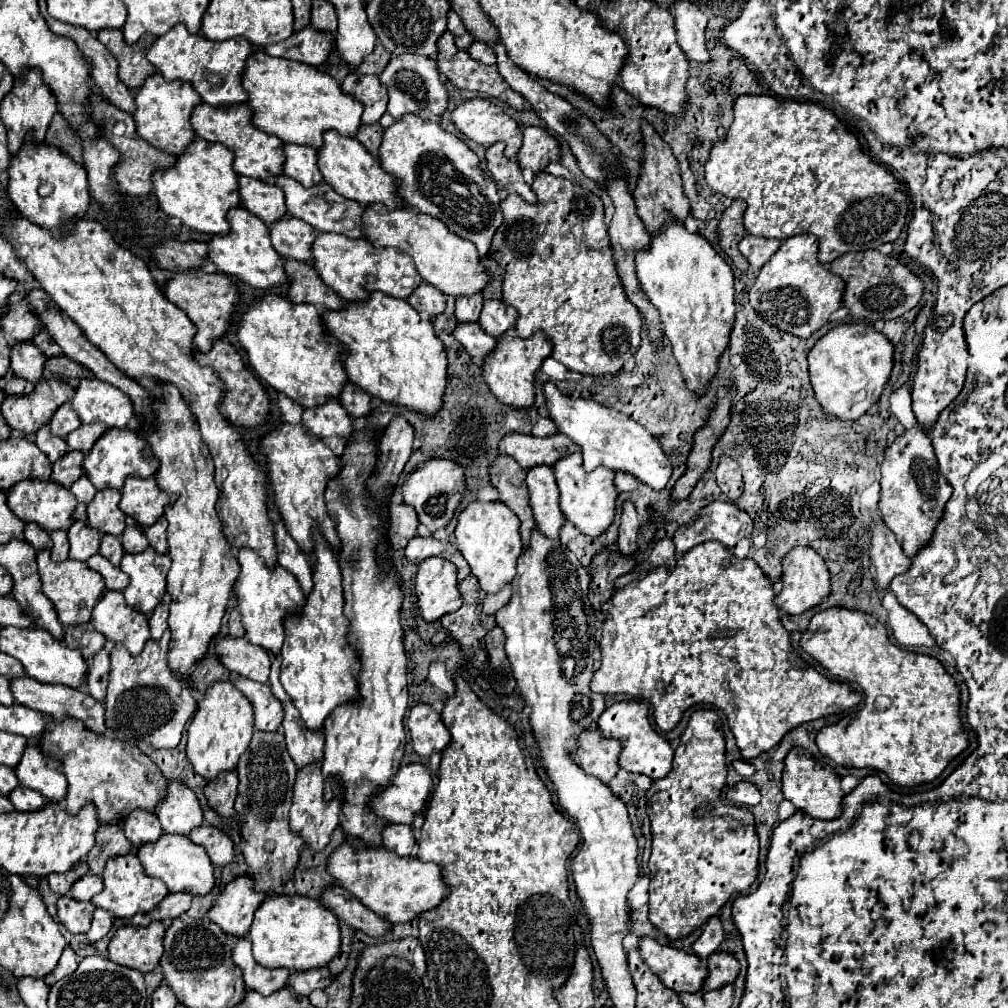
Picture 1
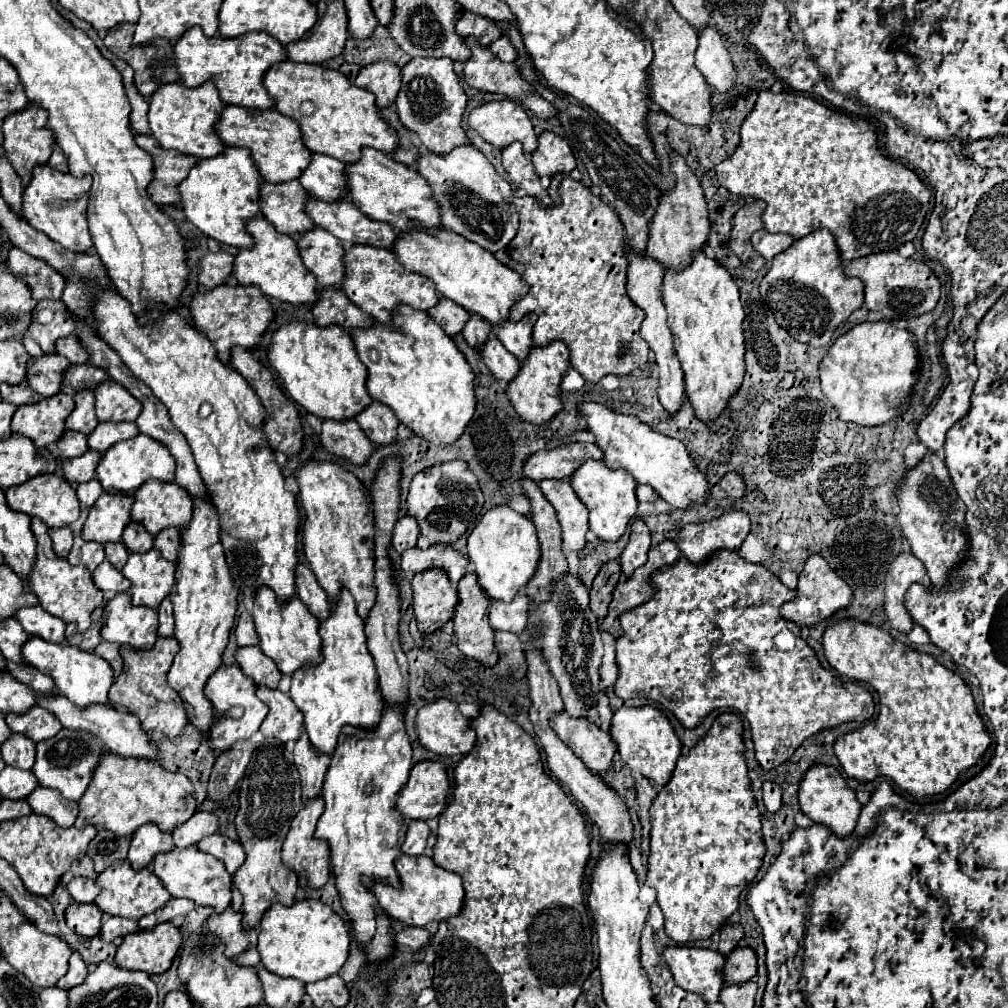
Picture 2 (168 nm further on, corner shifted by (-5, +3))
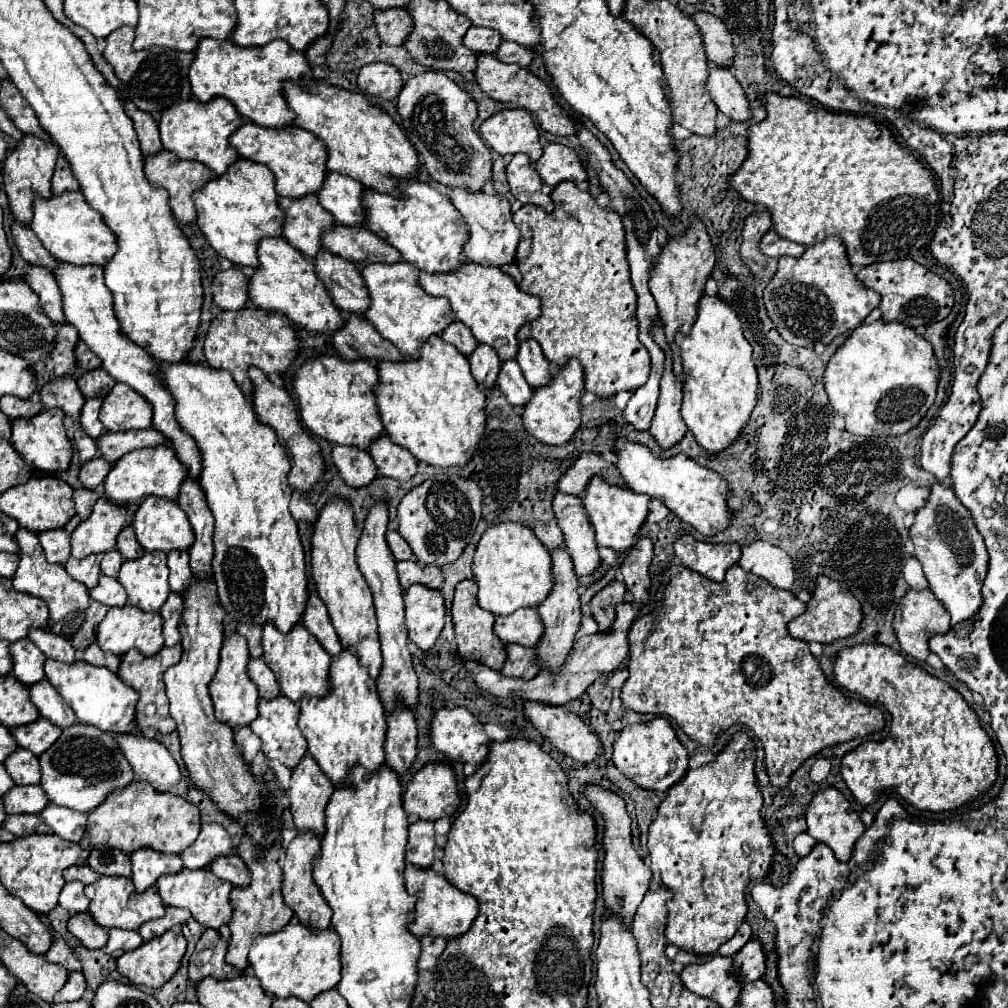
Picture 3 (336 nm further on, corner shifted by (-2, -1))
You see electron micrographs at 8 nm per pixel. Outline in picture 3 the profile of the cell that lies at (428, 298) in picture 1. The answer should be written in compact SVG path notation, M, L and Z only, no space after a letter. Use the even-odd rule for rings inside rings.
M454 322L442 332L442 340L456 346L458 352L462 352L466 358L474 352L474 346L478 346L478 340L470 334L470 330L462 322Z

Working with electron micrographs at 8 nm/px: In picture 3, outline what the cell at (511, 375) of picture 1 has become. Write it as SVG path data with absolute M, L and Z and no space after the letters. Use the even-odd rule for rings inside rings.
M570 360L564 368L560 368L560 376L552 378L552 382L544 388L534 390L532 400L524 408L524 428L542 444L562 446L566 444L574 432L580 428L580 398L586 392L584 388L584 370L578 360Z

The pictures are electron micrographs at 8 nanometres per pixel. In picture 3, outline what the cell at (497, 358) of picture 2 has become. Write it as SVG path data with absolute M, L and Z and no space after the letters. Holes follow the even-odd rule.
M516 360L502 362L502 370L498 374L498 388L502 390L502 394L514 408L524 408L526 402L530 402L532 388L524 380L522 370Z

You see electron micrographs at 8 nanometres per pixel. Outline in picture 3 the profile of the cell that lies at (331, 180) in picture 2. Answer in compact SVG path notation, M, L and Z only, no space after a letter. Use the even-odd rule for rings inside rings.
M330 172L318 192L320 204L334 216L340 226L364 226L366 210L362 204L364 186L344 174Z

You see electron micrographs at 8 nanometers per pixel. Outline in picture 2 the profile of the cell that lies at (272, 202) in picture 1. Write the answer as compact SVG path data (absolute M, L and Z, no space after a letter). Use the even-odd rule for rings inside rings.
M289 180L281 184L261 184L259 206L263 216L287 236L305 232L313 228L313 220L305 214L307 190L299 184L299 180Z

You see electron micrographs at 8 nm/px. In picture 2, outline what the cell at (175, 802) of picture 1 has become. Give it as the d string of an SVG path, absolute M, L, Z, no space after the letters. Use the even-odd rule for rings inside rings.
M197 810L193 818L189 818L189 822L183 822L181 826L177 826L177 830L173 830L173 840L177 848L187 848L191 844L197 844L203 836L215 834L217 830L219 830L217 816Z

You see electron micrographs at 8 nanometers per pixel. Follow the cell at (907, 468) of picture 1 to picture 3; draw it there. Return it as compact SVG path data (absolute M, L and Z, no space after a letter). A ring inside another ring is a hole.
M940 482L934 484L926 506L916 512L910 538L914 542L914 556L920 560L930 582L930 590L952 616L952 626L970 620L982 606L982 582L988 570L988 554L970 512L962 506L952 488Z

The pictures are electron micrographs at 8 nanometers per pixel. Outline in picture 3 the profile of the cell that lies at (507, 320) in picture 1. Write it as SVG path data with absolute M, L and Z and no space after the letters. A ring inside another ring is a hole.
M534 340L520 342L516 362L520 364L524 378L528 380L528 384L532 388L542 388L542 386L550 384L550 380L552 380L550 362L544 358L538 342L534 342Z

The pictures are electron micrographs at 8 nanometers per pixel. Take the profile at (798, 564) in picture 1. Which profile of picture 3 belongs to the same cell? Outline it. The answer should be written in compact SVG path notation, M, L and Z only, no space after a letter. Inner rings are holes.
M818 576L816 580L816 590L812 594L812 600L806 606L806 612L798 618L794 618L788 624L788 630L794 638L804 640L804 642L820 642L820 644L830 644L834 640L840 638L848 638L854 636L860 628L864 614L862 614L862 606L860 602L854 598L852 592L844 590L836 580L830 580L826 576Z

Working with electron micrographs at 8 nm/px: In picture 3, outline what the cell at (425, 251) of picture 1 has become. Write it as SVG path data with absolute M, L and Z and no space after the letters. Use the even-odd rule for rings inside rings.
M466 262L458 272L448 272L448 274L422 272L420 286L430 296L448 298L456 318L472 330L478 342L492 346L502 362L506 362L506 358L510 360L516 358L518 354L516 334L520 326L524 326L526 322L532 322L540 314L540 300L536 296L520 292L518 284L508 274L502 274L500 268Z

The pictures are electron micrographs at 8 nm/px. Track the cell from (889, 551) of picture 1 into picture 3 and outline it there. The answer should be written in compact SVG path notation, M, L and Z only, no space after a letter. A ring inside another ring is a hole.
M908 590L906 596L902 598L902 602L898 604L896 618L894 618L894 630L896 630L898 642L908 656L912 656L920 662L926 662L926 658L930 654L928 640L936 634L946 634L950 628L952 628L950 626L950 614L946 614L944 606L934 598L934 594L930 590L924 590L924 592Z

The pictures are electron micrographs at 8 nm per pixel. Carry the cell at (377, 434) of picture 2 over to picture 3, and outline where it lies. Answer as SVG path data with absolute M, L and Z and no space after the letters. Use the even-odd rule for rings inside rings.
M386 434L378 438L370 446L368 452L376 462L380 476L388 476L388 478L406 482L416 474L416 468L418 468L416 458L408 450L402 450L400 446L396 446Z

